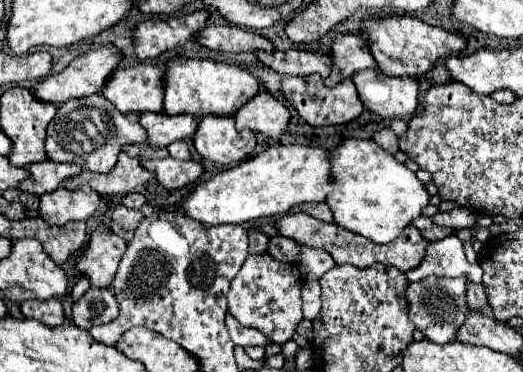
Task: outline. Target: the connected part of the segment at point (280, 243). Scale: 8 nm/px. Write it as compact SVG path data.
M283 236L269 238L267 254L271 254L279 262L295 262L299 256L299 250L301 250L301 246L289 238L283 238Z

